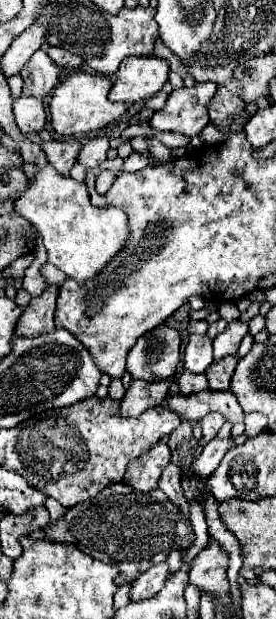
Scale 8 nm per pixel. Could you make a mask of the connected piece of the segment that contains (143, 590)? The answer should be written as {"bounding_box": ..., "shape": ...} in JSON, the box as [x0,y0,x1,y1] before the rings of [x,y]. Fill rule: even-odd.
{"bounding_box":[130,562,168,602],"shape":[[[158,562],[150,566],[144,574],[140,574],[140,578],[134,582],[130,590],[132,602],[152,598],[156,592],[160,592],[166,582],[166,576],[168,576],[168,562]]]}

